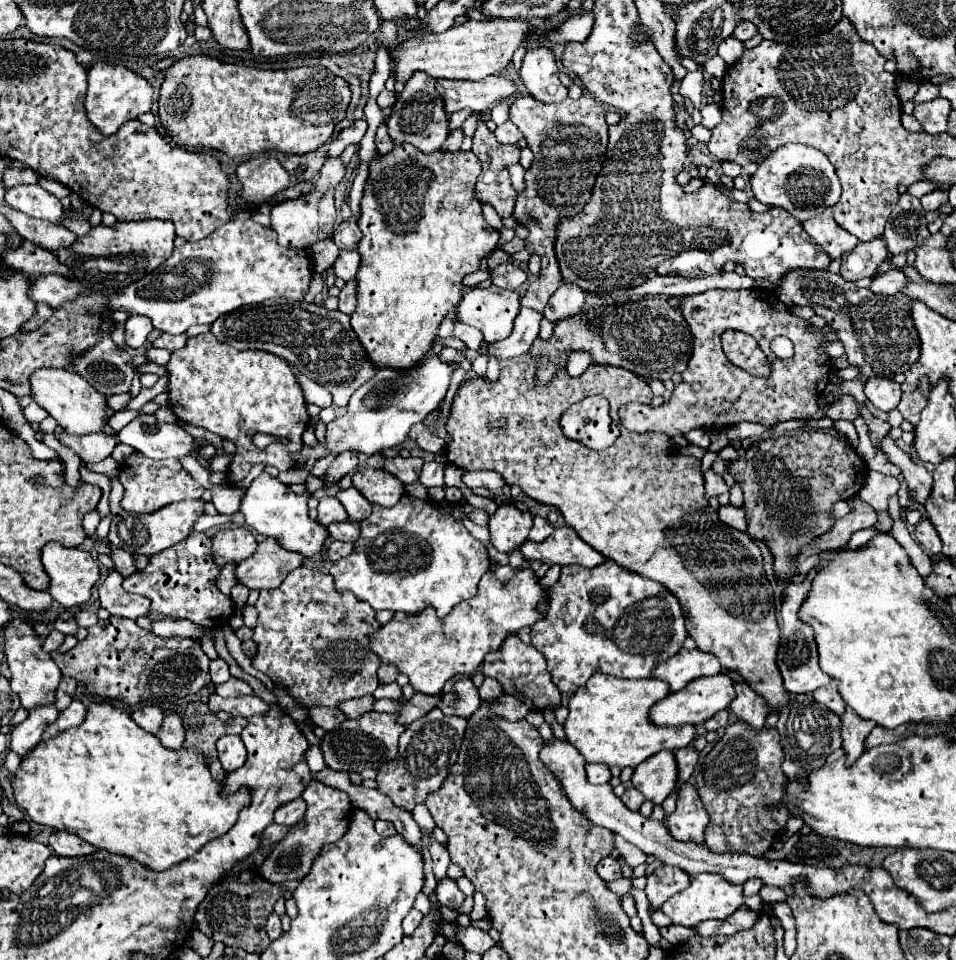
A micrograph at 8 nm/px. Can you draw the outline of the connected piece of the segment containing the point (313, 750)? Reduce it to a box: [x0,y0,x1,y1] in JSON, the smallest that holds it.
[306,745,326,771]

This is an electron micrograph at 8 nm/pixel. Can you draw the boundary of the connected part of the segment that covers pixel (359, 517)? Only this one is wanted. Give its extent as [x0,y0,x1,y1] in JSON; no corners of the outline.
[336,487,372,521]

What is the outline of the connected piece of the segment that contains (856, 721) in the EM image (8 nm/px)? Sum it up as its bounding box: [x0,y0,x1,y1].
[840,705,876,765]

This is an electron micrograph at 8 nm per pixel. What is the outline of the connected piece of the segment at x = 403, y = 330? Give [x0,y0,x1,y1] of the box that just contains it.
[350,143,500,369]

